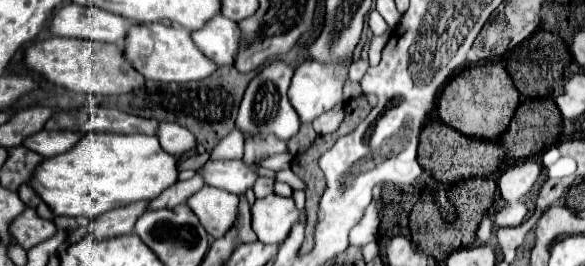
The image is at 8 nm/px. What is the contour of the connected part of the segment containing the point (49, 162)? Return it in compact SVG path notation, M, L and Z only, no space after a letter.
M89 132L75 148L45 158L31 174L27 186L51 208L55 216L97 218L107 210L127 206L137 200L153 200L177 182L177 160L159 146L155 136Z

